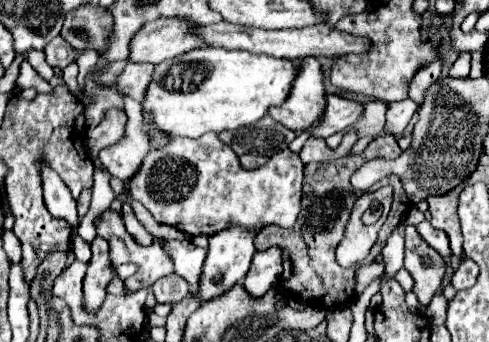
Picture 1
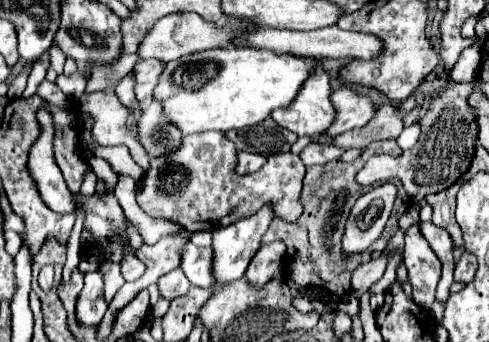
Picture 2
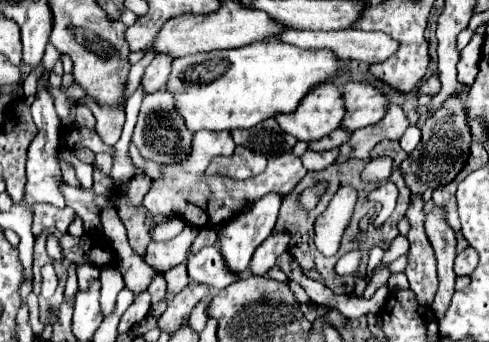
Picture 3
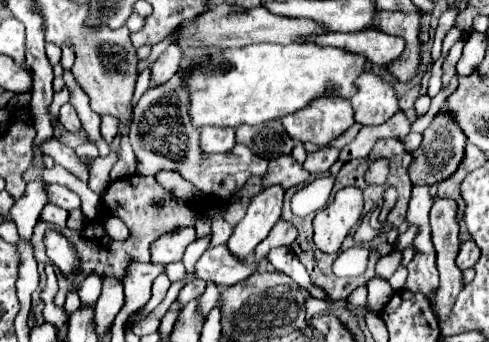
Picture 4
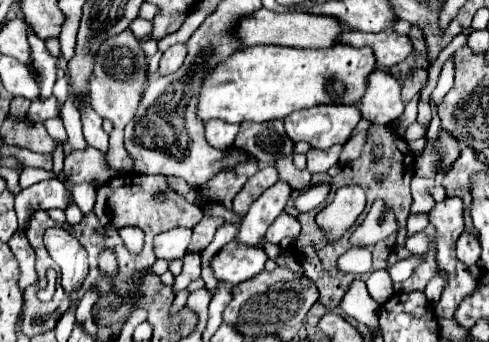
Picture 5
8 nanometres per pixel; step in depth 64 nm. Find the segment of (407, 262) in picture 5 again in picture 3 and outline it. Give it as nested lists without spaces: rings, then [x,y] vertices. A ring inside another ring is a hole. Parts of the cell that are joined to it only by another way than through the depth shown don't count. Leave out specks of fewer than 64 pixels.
[[[392,274],[388,278],[388,288],[390,290],[406,290],[409,289],[409,282],[405,274]]]

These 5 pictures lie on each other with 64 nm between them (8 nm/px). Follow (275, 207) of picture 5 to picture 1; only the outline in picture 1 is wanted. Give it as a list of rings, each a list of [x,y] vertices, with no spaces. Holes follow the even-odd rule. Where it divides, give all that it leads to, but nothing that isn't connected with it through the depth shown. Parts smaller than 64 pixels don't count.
[[[228,228],[214,236],[208,236],[208,256],[204,260],[204,268],[200,274],[200,284],[196,290],[192,290],[192,294],[196,294],[202,302],[208,302],[208,300],[228,292],[234,284],[242,282],[244,276],[248,274],[254,252],[256,252],[254,238],[246,232],[242,232],[240,228]]]

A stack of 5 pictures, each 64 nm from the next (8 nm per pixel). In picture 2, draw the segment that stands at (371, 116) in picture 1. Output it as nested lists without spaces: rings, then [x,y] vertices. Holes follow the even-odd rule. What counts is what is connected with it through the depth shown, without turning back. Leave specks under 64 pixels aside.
[[[378,104],[376,116],[372,116],[372,120],[364,128],[356,128],[352,132],[344,132],[344,134],[332,138],[332,146],[346,148],[346,150],[362,148],[362,144],[368,146],[370,142],[376,142],[376,140],[398,138],[402,128],[404,128],[404,122],[398,116],[396,108],[392,104]]]

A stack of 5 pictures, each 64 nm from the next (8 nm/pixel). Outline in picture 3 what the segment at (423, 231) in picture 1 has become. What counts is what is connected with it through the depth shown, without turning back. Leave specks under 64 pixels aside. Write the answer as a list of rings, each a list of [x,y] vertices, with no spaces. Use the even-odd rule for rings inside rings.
[[[434,208],[426,216],[424,230],[426,230],[426,236],[428,236],[434,252],[436,252],[438,278],[440,278],[440,286],[438,286],[436,298],[432,302],[432,310],[436,312],[438,318],[442,318],[444,312],[448,310],[448,302],[454,294],[456,274],[454,274],[452,266],[454,266],[454,258],[456,258],[456,236],[454,236],[452,228],[448,228],[448,224],[444,222],[442,208]]]

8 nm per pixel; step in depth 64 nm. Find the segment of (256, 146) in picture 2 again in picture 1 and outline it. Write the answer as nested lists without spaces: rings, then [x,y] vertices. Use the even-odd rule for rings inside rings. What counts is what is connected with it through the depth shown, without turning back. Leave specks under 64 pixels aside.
[[[268,114],[260,118],[256,124],[238,128],[234,132],[222,132],[218,138],[228,144],[238,156],[242,154],[260,154],[274,156],[276,152],[288,148],[288,144],[296,138],[296,134],[282,124],[276,124]]]

